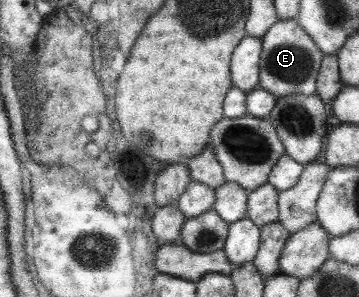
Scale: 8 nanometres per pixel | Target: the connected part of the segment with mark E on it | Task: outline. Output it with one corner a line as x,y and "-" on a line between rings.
296,19
278,20
264,38
264,52
260,54
261,88
277,97
292,94
316,94
316,81
324,60
324,51
315,43

